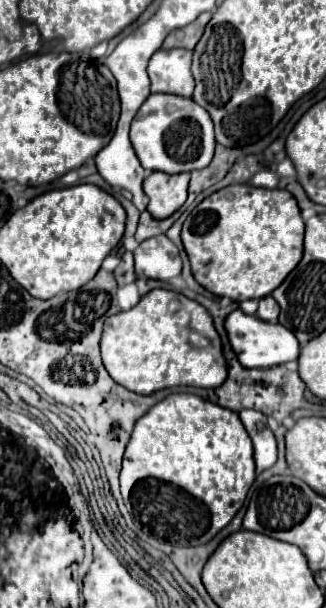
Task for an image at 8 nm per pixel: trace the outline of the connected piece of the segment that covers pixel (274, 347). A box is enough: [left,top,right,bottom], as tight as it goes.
[226,310,300,368]

